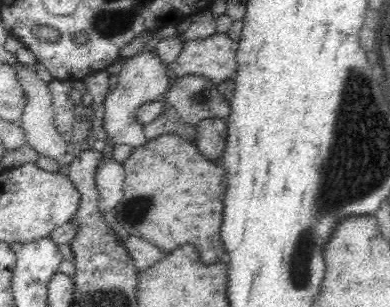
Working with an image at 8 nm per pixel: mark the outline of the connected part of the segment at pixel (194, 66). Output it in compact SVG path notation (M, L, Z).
M217 34L203 40L185 42L181 54L169 65L178 77L199 74L213 84L234 77L237 71L238 43L226 34Z

